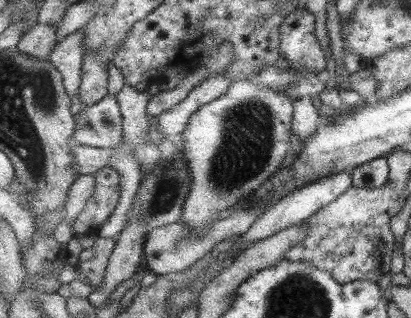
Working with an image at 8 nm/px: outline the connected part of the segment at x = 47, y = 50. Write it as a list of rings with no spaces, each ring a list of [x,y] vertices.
[[[41,23],[21,39],[18,50],[37,59],[51,59],[59,42],[58,28]]]

